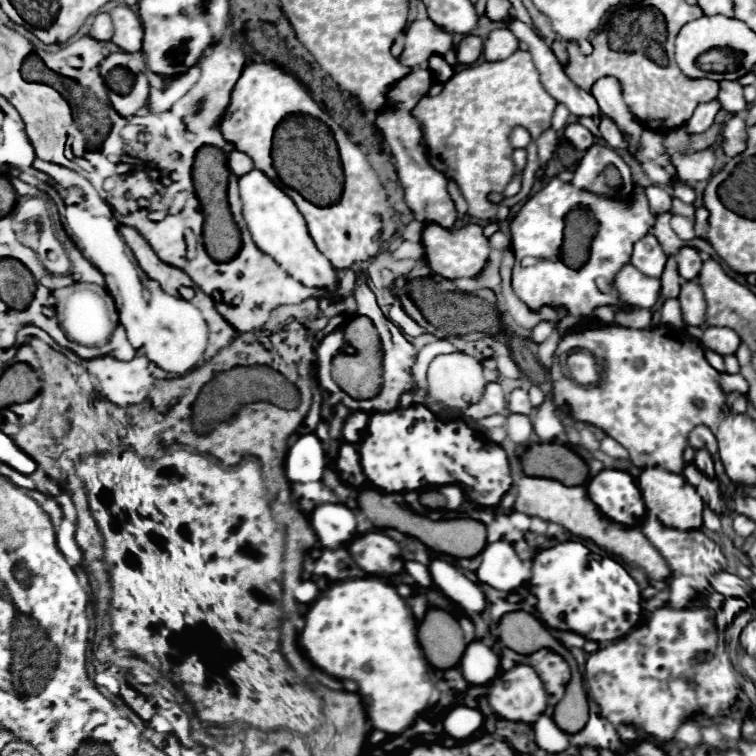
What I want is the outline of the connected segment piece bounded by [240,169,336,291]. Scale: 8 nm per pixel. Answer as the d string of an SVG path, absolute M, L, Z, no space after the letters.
M252 169L240 177L240 199L244 209L244 221L260 251L270 255L288 275L306 287L322 287L332 291L336 285L336 269L314 245L306 221L296 203L284 193L284 189L272 181L260 169Z

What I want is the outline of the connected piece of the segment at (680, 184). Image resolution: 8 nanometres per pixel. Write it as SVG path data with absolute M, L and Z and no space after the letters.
M674 181L672 191L674 191L674 197L676 197L676 199L680 199L680 201L684 201L684 203L688 203L688 205L694 205L696 195L694 195L694 189L692 189L688 183L684 183L684 181Z

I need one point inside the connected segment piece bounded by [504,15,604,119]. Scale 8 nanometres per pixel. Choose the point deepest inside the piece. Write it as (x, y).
(552, 75)

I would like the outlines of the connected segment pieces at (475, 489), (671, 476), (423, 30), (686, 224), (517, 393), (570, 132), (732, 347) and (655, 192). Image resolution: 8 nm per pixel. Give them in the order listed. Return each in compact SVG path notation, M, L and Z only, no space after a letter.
M422 403L388 413L372 413L360 445L360 463L366 477L388 493L452 483L460 485L472 503L494 507L512 487L508 457L498 443L480 439L464 419L442 419Z
M644 469L638 479L638 485L640 485L640 491L644 493L644 505L648 505L648 513L654 513L660 521L664 521L664 525L676 527L676 529L700 529L702 527L704 501L696 493L696 489L688 485L688 481L684 481L680 473L668 473L666 469Z
M428 17L416 19L406 29L406 45L400 55L400 63L406 67L416 67L428 61L432 53L444 55L452 47L452 35L438 25L434 25Z
M672 217L670 225L676 231L676 235L680 239L684 239L684 241L688 241L688 239L694 237L694 223L690 219L686 219L686 217Z
M514 389L508 397L508 409L512 413L530 413L534 407L530 405L528 393L524 389Z
M580 123L568 125L566 131L564 131L564 135L566 135L566 139L568 139L574 147L578 147L580 151L588 151L588 149L592 147L592 143L594 143L594 135L592 135L586 127L582 127Z
M706 327L700 341L704 347L708 347L720 355L736 353L736 349L742 343L742 339L736 333L732 333L732 329L720 329L720 327Z
M650 185L644 189L646 193L646 199L650 203L650 209L654 215L660 215L660 213L666 213L670 211L672 207L672 193L664 187L658 187L658 185Z

